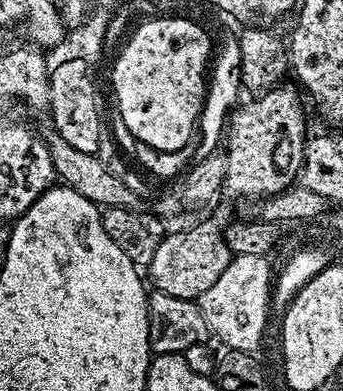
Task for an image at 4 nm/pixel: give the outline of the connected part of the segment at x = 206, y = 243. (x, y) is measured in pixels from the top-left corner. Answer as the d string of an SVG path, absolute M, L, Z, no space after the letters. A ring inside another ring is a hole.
M204 221L193 229L184 229L181 233L169 232L158 243L154 259L146 267L147 276L157 290L166 295L178 295L178 299L196 301L212 284L218 283L218 275L226 271L234 254L224 242L221 226L212 221Z

